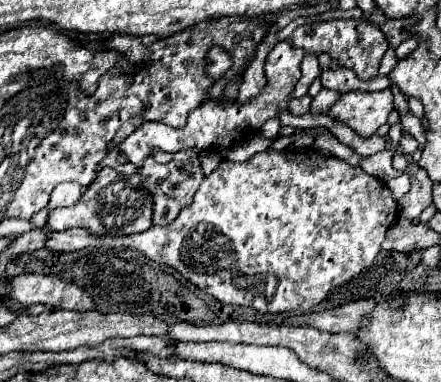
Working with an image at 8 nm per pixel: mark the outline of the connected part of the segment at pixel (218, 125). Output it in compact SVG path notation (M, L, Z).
M289 40L277 42L277 46L269 52L267 62L265 62L267 86L257 98L253 98L245 104L231 104L231 106L221 106L213 100L203 102L199 108L189 112L189 120L187 120L185 128L169 128L167 124L143 122L131 136L127 136L121 142L119 152L127 154L127 160L133 162L137 168L141 168L141 164L149 156L151 148L159 148L165 152L179 152L179 150L187 150L187 148L197 148L201 152L201 150L211 148L211 146L221 148L221 146L233 144L235 132L241 132L241 134L259 132L259 128L265 124L265 120L277 116L277 110L287 110L289 94L295 88L297 80L301 78L299 64L303 60L303 54L305 52L301 52L301 48L293 48L293 44L289 44Z

